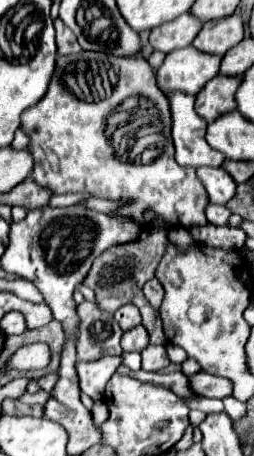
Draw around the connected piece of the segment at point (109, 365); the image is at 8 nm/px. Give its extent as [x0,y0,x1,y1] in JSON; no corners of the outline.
[76,356,122,400]

